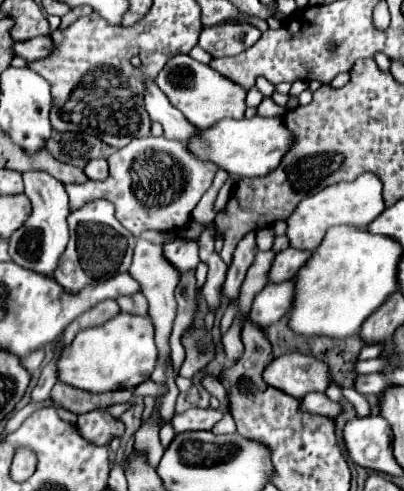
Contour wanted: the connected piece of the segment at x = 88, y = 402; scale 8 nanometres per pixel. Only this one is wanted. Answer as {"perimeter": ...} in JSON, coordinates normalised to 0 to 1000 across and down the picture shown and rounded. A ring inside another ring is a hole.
{"perimeter":[[[139,780],[129,788],[124,813],[153,833],[178,837],[188,845],[203,845],[203,841],[218,841],[218,837],[243,833],[243,829],[272,829],[282,821],[312,821],[327,813],[327,800],[317,792],[272,796],[272,800],[218,800],[218,796],[183,792],[183,788],[158,784],[158,780]]]}

